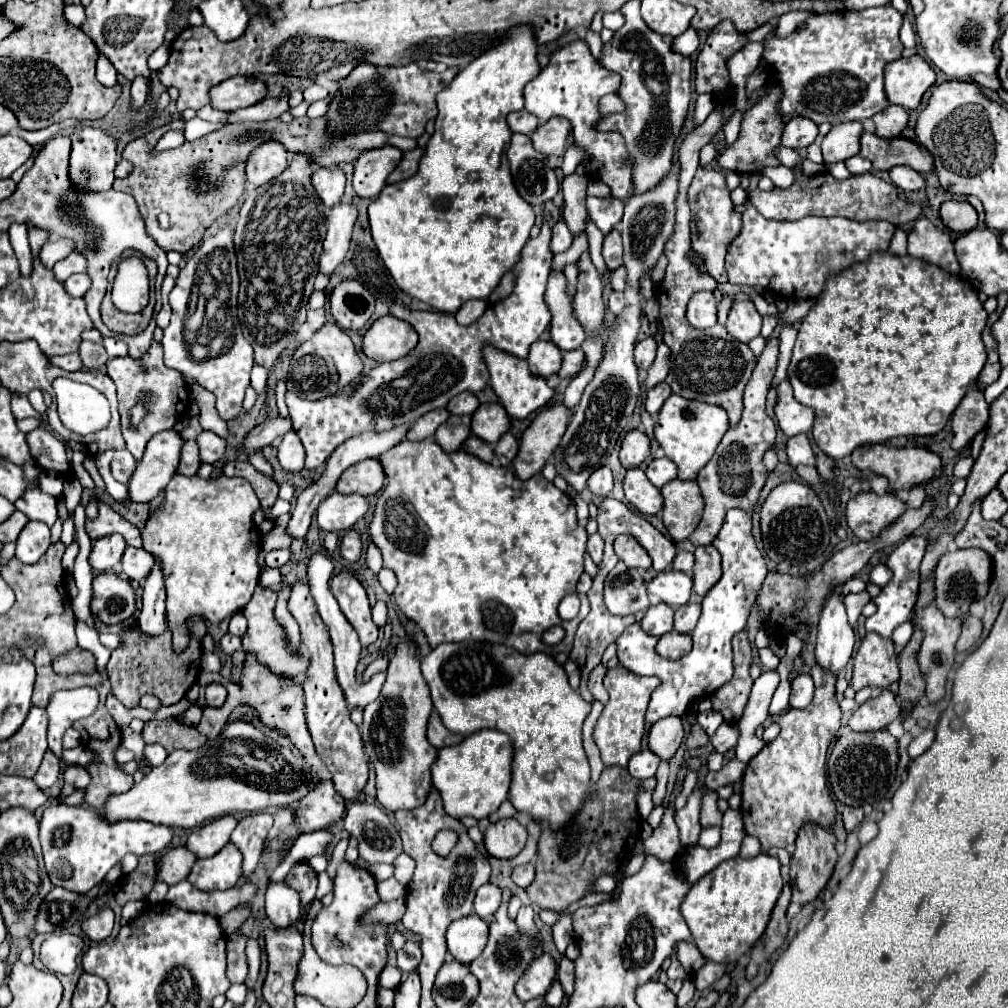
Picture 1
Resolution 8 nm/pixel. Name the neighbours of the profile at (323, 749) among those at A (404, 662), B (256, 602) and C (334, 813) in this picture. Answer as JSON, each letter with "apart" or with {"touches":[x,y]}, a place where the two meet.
{"A":{"touches":[362,745]},"B":{"touches":[309,663]},"C":{"touches":[338,792]}}

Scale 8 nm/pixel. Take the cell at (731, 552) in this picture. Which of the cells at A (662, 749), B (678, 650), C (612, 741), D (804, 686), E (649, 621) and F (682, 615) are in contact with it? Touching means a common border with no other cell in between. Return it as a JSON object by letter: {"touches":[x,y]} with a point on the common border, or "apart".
{"A":{"touches":[666,717]},"B":{"touches":[673,659]},"C":{"touches":[644,675]},"D":"apart","E":{"touches":[648,633]},"F":{"touches":[699,616]}}

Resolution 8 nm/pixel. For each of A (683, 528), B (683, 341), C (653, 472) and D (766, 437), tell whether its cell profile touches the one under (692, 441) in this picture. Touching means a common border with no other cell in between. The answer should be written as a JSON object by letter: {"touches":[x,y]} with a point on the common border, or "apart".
{"A":{"touches":[686,480]},"B":{"touches":[705,403]},"C":{"touches":[674,463]},"D":{"touches":[712,454]}}

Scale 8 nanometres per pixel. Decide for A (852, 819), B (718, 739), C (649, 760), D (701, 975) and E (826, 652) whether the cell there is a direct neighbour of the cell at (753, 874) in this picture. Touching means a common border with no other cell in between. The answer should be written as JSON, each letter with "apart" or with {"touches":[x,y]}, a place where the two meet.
{"A":"apart","B":"apart","C":"apart","D":{"touches":[716,961]},"E":"apart"}

